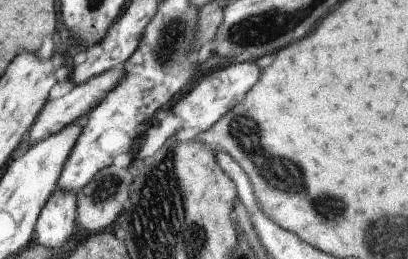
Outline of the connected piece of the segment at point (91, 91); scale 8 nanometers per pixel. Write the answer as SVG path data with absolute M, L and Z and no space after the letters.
M120 67L107 70L106 72L91 78L88 82L84 82L84 84L74 86L67 94L44 103L44 106L41 108L36 118L34 118L32 126L28 128L29 132L28 140L25 141L26 144L36 144L37 142L40 142L40 140L50 136L51 133L62 128L64 124L70 124L70 122L78 120L80 116L87 116L90 110L92 110L92 108L94 108L110 90L112 90L112 86L118 84L120 76L124 76L124 70Z

